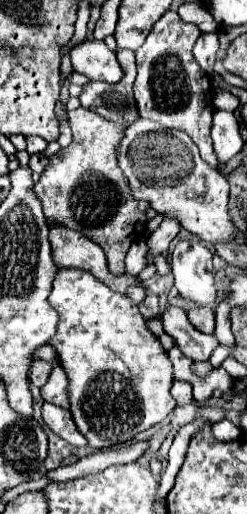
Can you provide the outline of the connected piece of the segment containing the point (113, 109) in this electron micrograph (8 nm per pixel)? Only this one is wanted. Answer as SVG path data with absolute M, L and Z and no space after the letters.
M119 50L121 66L125 76L117 84L107 82L89 82L79 96L81 106L97 112L99 116L117 122L117 124L133 124L137 114L137 104L133 98L133 78L135 78L135 54L133 50Z

